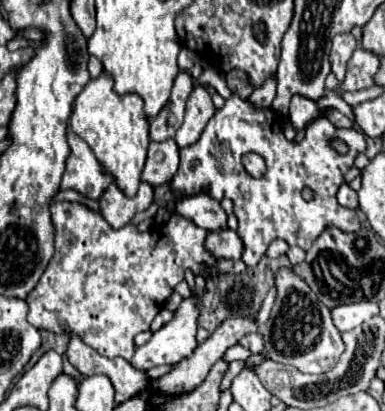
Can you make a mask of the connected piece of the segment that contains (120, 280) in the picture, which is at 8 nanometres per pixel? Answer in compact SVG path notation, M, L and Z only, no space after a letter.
M54 201L50 211L56 227L56 253L38 285L26 297L26 303L30 305L28 323L50 333L66 333L68 329L72 335L78 335L86 345L106 357L124 357L130 361L134 355L134 337L150 329L152 319L164 307L174 287L184 281L184 273L190 269L194 275L210 277L218 263L218 259L204 247L208 231L178 213L172 213L168 223L162 225L152 237L152 231L140 233L132 223L112 231L112 227L108 227L98 213L90 211L82 203Z

